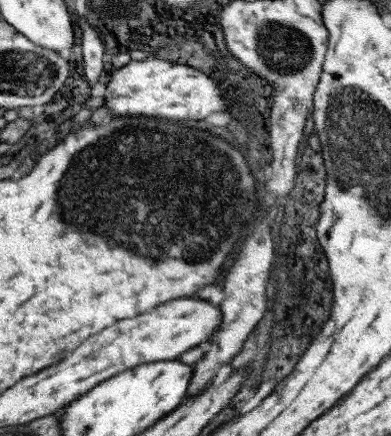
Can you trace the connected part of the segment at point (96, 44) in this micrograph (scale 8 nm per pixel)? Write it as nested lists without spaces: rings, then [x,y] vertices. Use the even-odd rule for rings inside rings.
[[[80,19],[78,21],[80,27],[80,47],[83,60],[83,74],[85,80],[91,85],[98,81],[98,76],[107,68],[107,65],[102,63],[102,54],[104,47],[102,41],[96,35],[96,28],[88,24],[88,22]]]

